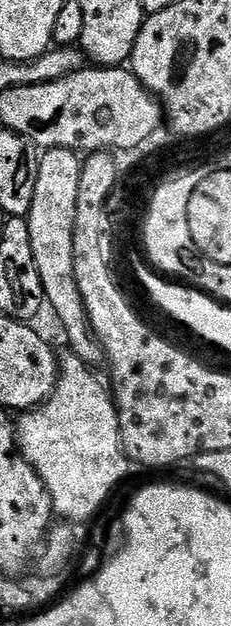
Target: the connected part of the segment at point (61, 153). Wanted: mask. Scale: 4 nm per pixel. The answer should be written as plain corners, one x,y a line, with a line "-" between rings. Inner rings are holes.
69,149
44,151
38,162
36,187
33,202
27,217
29,236
32,241
33,260
37,260
37,273
41,276
46,305
59,317
67,333
70,353
76,354
88,364
102,363
103,350
99,339
91,331
91,321
81,300
81,288
77,288
77,276
73,268
73,229
76,228
77,198
80,195
80,172
82,159

